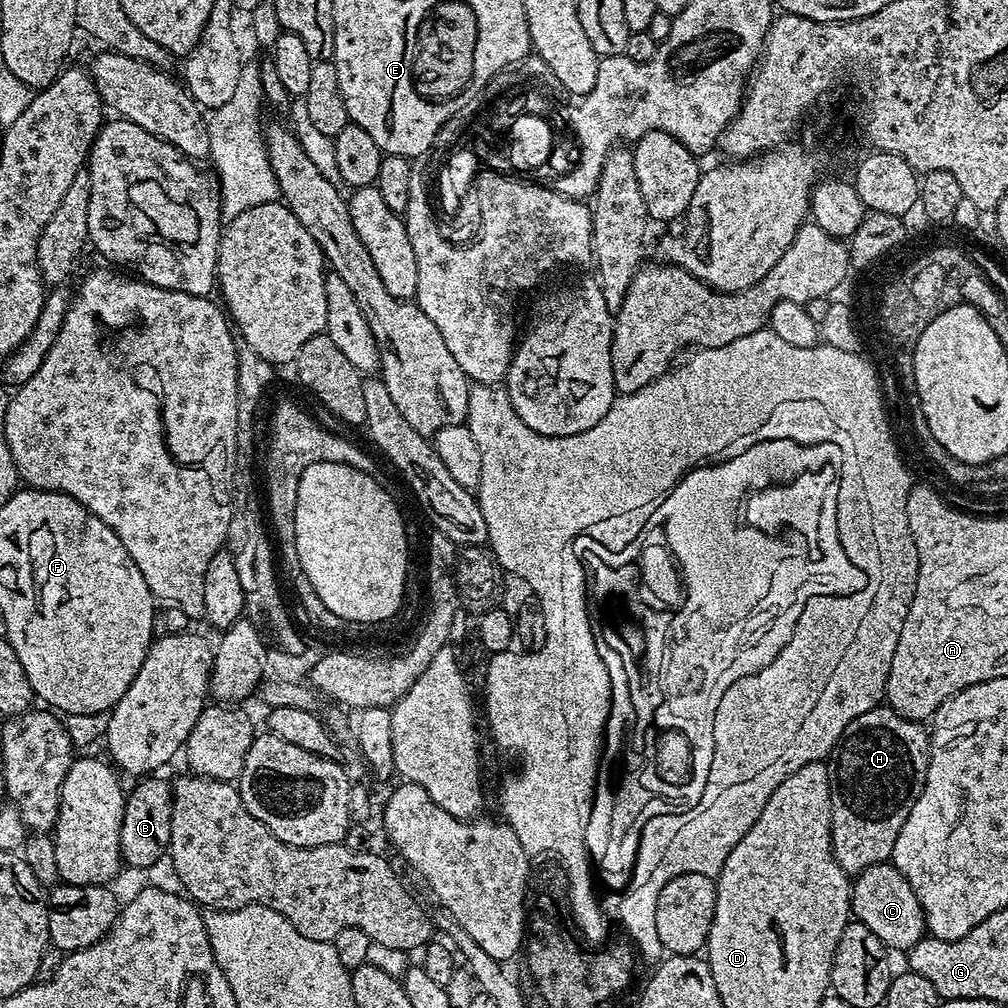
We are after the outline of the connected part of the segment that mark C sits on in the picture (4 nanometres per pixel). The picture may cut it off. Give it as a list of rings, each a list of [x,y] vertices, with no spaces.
[[[891,862],[875,864],[855,877],[852,884],[851,915],[861,924],[865,924],[889,950],[907,950],[916,945],[926,934],[924,927],[924,911],[910,890],[910,882],[902,878],[902,874]]]

